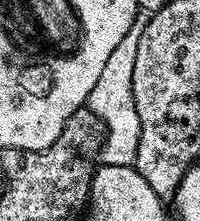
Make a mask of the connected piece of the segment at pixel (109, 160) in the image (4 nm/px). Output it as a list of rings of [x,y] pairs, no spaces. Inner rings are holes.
[[[140,32],[128,33],[111,51],[107,64],[95,87],[91,87],[87,107],[94,114],[98,122],[105,124],[105,146],[101,149],[102,165],[133,165],[139,151],[139,111],[135,111],[135,95],[131,87],[131,75],[135,75],[135,54],[139,52]]]

